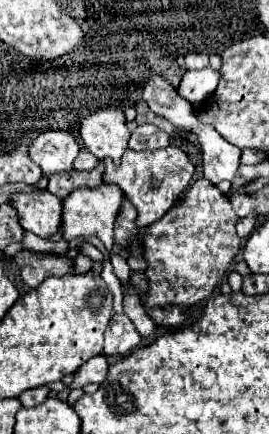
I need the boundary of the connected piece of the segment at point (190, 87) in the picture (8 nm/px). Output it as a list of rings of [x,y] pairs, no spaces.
[[[211,67],[199,69],[199,71],[187,71],[181,79],[179,95],[185,97],[189,103],[201,103],[209,95],[213,95],[213,91],[217,89],[219,77],[221,77],[219,71]]]

